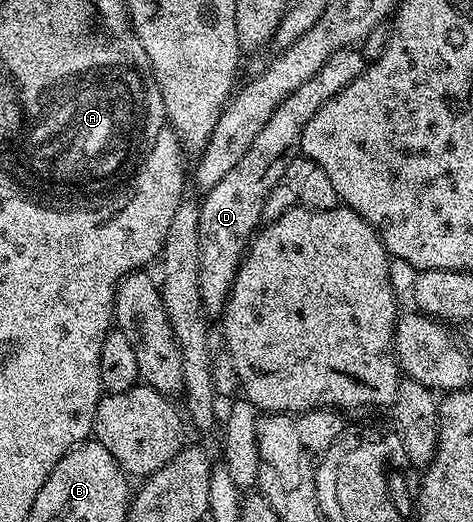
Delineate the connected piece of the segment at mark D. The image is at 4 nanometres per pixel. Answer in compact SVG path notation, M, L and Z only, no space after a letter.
M357 46L335 50L335 54L331 54L331 58L327 58L327 62L323 62L323 66L319 66L319 70L315 70L315 74L303 82L299 90L291 93L275 110L275 114L271 114L267 126L259 130L259 138L251 142L251 150L243 154L239 166L234 166L223 182L218 182L212 190L204 193L199 214L201 301L210 317L217 318L224 313L246 247L262 227L261 215L265 212L265 203L273 187L284 181L288 164L301 152L301 139L307 122L311 122L311 118L315 118L315 114L327 106L335 94L339 94L351 81L359 78L359 74L365 72L367 59L361 50Z

